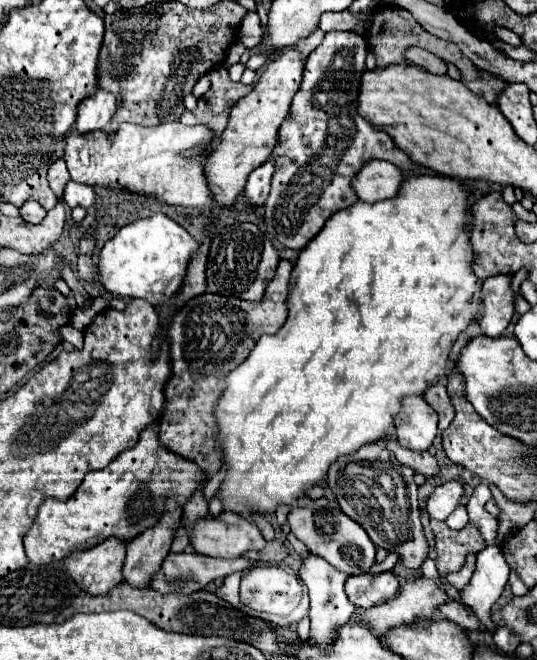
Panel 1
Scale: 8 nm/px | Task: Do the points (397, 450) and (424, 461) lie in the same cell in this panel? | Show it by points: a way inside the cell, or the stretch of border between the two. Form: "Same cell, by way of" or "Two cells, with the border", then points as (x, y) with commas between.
Same cell, by way of (407, 459)

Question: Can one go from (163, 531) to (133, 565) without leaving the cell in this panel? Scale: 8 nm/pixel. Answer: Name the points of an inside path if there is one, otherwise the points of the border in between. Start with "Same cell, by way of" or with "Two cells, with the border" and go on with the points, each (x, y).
Same cell, by way of (149, 549), (136, 555)

